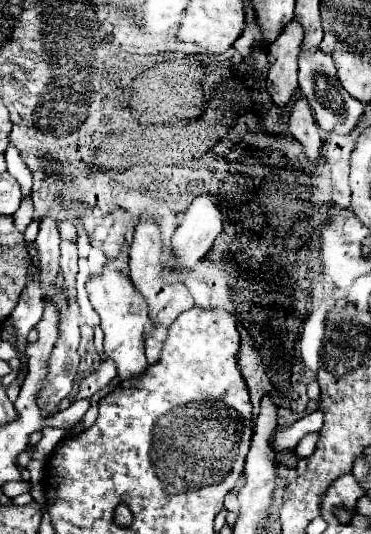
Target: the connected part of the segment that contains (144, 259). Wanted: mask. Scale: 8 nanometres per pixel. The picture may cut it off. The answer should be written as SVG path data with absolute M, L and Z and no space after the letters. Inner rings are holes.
M143 219L133 235L133 243L131 243L131 251L129 251L129 267L131 267L131 283L135 285L135 289L145 297L147 305L149 305L149 323L147 331L145 331L145 355L149 365L159 361L165 337L167 337L167 329L169 325L187 309L193 307L193 297L187 291L187 287L179 281L175 281L175 271L169 271L167 267L161 267L161 257L163 257L163 243L159 239L159 227L157 223L153 223L151 219Z

